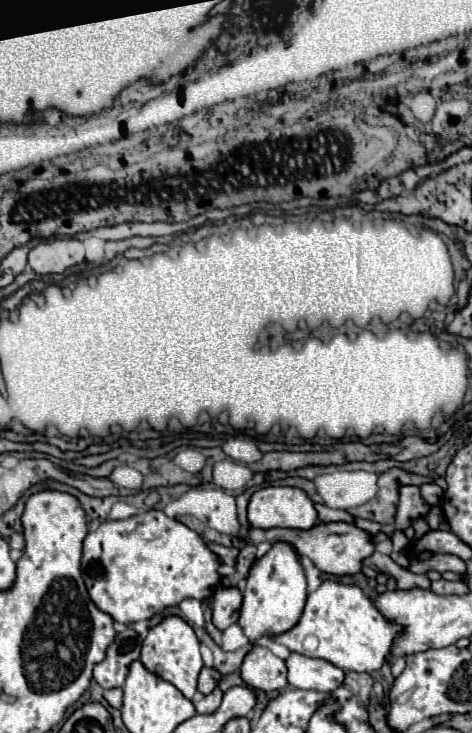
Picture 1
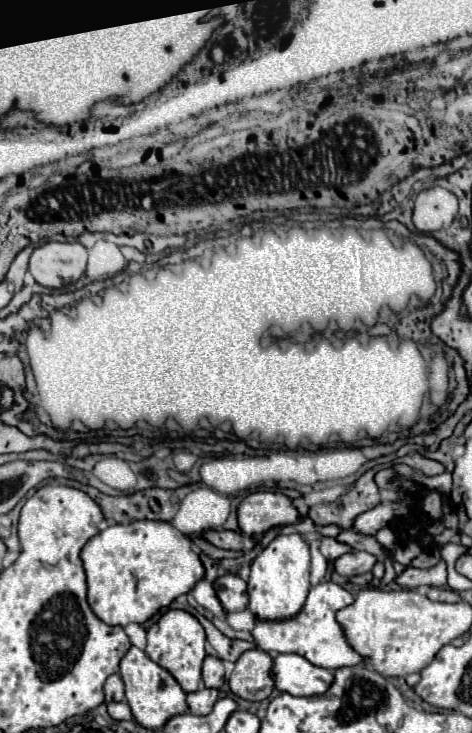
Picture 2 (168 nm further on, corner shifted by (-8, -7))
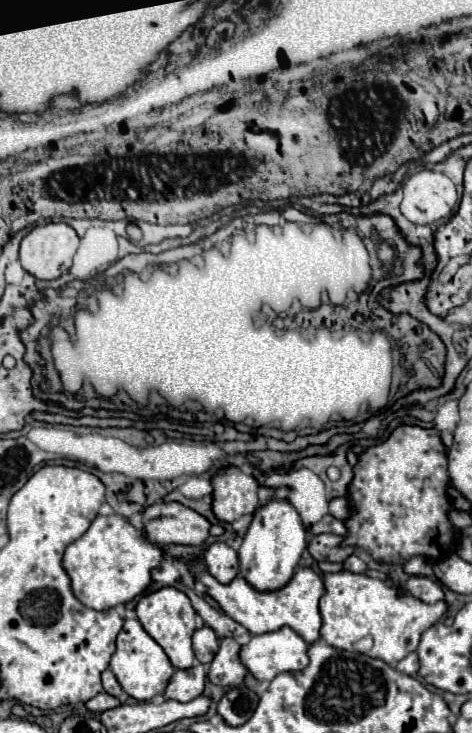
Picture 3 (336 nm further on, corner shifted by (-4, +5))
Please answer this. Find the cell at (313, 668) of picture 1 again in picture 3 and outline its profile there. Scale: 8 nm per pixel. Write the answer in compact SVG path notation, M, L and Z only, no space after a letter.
M288 626L276 630L276 632L266 632L266 634L252 634L248 644L242 644L240 648L240 662L246 666L246 670L256 678L256 680L274 680L280 672L296 672L304 670L308 666L308 644Z

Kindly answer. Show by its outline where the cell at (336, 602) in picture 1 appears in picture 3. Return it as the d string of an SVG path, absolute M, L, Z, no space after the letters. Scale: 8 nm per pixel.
M198 558L196 562L188 562L188 568L194 574L196 582L202 582L206 586L206 594L232 620L236 620L238 624L242 624L244 628L248 628L252 634L266 634L266 632L274 632L274 630L278 630L282 626L290 626L308 644L320 640L322 618L320 618L320 612L318 612L318 598L324 594L324 582L310 568L298 568L294 572L292 580L284 588L278 588L278 590L272 590L272 592L260 592L260 590L256 590L256 588L252 588L252 584L248 584L240 576L236 576L228 584L220 584L214 576L210 576L206 572L206 566L202 564L202 558Z

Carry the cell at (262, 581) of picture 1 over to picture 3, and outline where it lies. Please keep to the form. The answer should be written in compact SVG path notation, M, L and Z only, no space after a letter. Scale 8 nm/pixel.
M272 498L264 506L256 508L254 518L242 538L242 546L238 550L240 576L262 592L282 588L292 578L294 568L298 566L304 550L306 550L306 528L296 508L292 508L288 500Z

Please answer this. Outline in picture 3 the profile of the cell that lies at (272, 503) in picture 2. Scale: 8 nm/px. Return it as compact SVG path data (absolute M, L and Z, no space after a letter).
M252 466L220 468L212 484L212 512L222 522L234 522L258 508L258 482L252 478Z

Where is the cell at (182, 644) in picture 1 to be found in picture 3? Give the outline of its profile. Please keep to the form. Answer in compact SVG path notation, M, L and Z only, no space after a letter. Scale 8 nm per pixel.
M166 586L160 588L156 592L144 594L140 598L140 602L136 604L136 614L140 624L144 626L144 630L162 646L162 650L166 652L166 656L170 658L174 668L190 668L192 660L194 660L194 650L192 650L192 634L196 630L196 610L192 608L188 596L180 590L176 590L174 586Z

